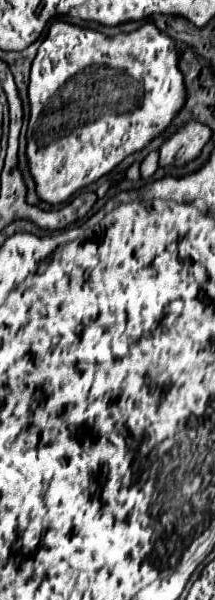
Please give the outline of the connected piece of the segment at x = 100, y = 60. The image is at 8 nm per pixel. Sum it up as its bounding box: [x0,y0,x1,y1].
[27,20,187,204]

